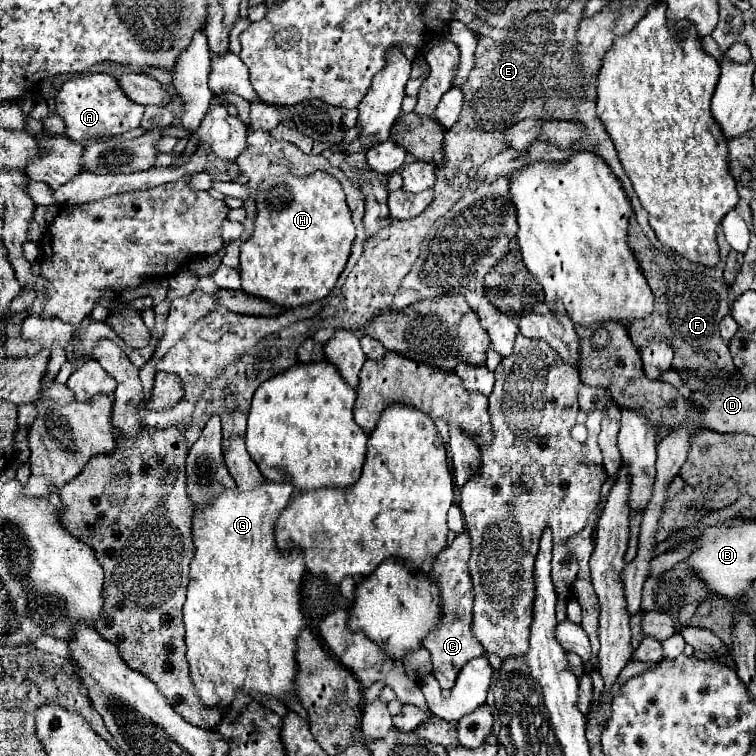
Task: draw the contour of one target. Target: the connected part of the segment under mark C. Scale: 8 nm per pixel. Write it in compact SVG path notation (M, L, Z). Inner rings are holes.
M467 532L457 534L451 546L447 546L437 560L433 562L433 568L429 572L429 578L433 578L439 586L441 596L441 620L427 634L427 642L423 642L423 648L429 650L431 662L433 662L433 676L441 684L441 688L453 688L457 674L461 668L475 656L481 656L485 650L477 642L477 638L471 632L471 616L473 616L473 584L467 570L467 560L471 554L471 538Z

